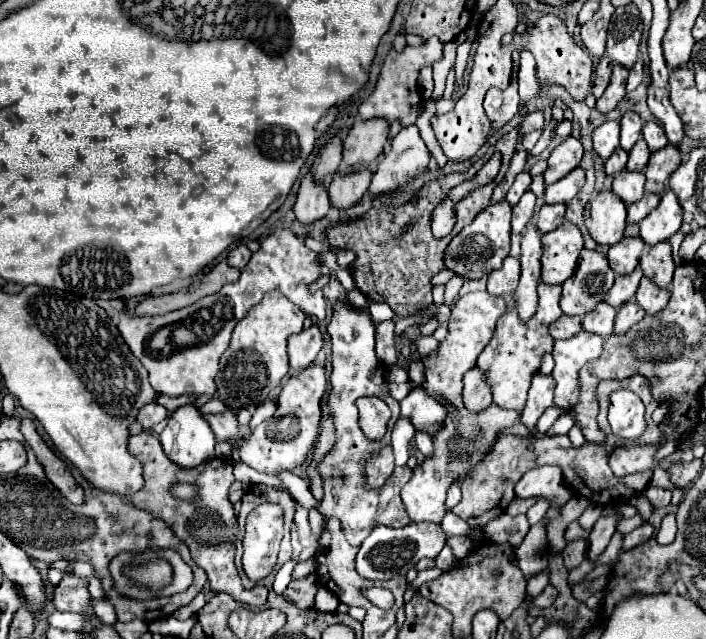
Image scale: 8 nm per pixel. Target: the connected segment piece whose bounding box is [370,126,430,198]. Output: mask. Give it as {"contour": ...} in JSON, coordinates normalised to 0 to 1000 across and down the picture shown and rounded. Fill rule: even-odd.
{"contour":[[[589,197],[569,200],[552,225],[552,238],[541,247],[533,272],[527,275],[524,304],[530,310],[541,300],[561,297],[606,263],[609,241]]]}

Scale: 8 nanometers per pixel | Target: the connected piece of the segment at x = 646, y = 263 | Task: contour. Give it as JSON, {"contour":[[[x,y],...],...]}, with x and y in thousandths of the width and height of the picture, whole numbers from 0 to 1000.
{"contour":[[[932,379],[915,388],[907,401],[907,419],[912,423],[912,432],[918,432],[926,444],[932,444],[935,451],[946,451],[955,429],[949,379]]]}

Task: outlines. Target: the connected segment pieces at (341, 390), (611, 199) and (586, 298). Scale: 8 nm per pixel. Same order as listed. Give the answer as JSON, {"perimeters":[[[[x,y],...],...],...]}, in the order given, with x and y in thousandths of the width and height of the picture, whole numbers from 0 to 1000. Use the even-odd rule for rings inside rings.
{"perimeters":[[[[479,473],[473,479],[473,498],[465,507],[465,523],[470,529],[470,585],[467,585],[470,610],[465,617],[465,638],[467,638],[465,651],[473,660],[476,689],[473,689],[470,701],[465,704],[465,710],[448,729],[448,736],[456,748],[456,767],[459,767],[459,779],[453,782],[450,798],[459,811],[476,808],[484,820],[484,833],[487,833],[490,845],[499,854],[510,854],[533,817],[558,823],[558,826],[581,817],[581,811],[575,808],[575,798],[569,792],[569,782],[567,782],[567,767],[581,751],[584,732],[561,729],[552,751],[547,751],[547,757],[541,764],[516,764],[518,714],[533,707],[533,701],[552,698],[552,670],[558,667],[561,654],[567,651],[567,629],[561,629],[552,620],[550,598],[544,588],[547,585],[544,570],[535,563],[533,551],[530,551],[530,523],[533,520],[530,520],[530,504],[521,488],[510,488],[499,479],[493,479],[490,473]],[[510,620],[535,620],[555,642],[555,654],[550,660],[550,676],[547,676],[544,689],[535,695],[527,695],[524,689],[518,689],[518,682],[513,682],[513,673],[507,670],[504,626]],[[467,732],[482,732],[482,742],[467,745]]],[[[864,297],[847,300],[830,322],[830,357],[847,382],[873,382],[887,357],[887,319]]],[[[824,391],[816,426],[796,444],[793,482],[805,495],[827,495],[853,473],[856,460],[870,444],[870,426],[856,397]]]]}

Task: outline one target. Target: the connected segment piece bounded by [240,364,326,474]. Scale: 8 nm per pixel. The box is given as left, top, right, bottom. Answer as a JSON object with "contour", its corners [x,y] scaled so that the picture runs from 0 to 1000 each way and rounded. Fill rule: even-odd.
{"contour":[[[442,570],[425,585],[414,588],[397,610],[391,623],[391,645],[385,654],[371,660],[357,673],[357,682],[343,695],[340,717],[346,726],[363,732],[365,739],[388,742],[397,736],[414,736],[433,723],[433,710],[450,682],[453,660],[453,626],[462,610],[459,573]]]}

